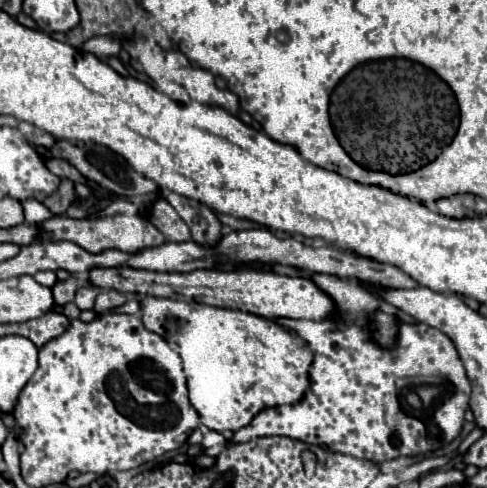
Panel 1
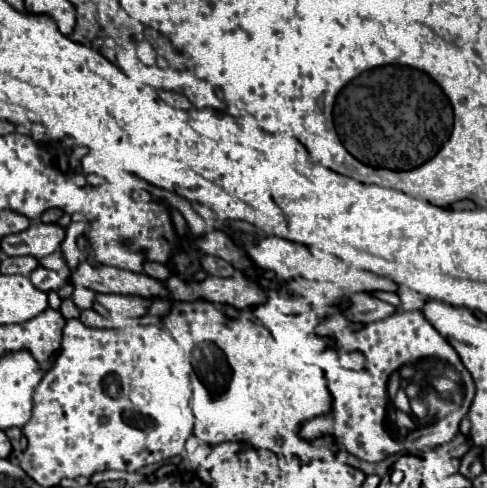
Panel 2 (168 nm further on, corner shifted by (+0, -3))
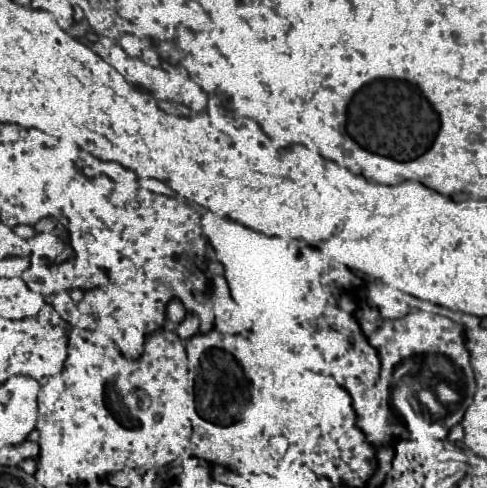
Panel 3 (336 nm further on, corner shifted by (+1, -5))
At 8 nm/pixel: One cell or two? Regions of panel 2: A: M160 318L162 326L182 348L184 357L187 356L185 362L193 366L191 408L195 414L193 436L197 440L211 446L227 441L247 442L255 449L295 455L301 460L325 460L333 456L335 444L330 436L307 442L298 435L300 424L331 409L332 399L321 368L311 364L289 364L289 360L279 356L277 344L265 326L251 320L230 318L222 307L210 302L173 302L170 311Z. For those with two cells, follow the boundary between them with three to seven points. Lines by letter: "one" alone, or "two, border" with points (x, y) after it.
A: one

